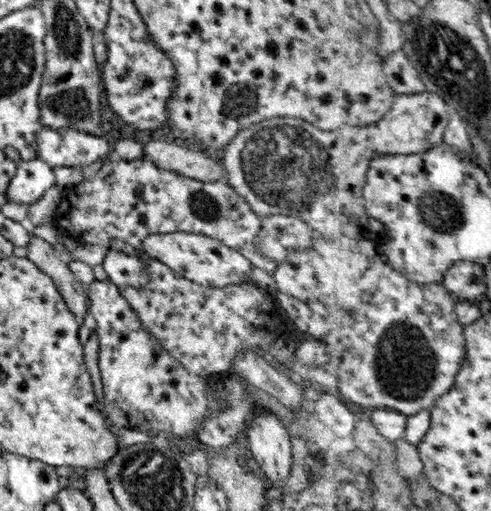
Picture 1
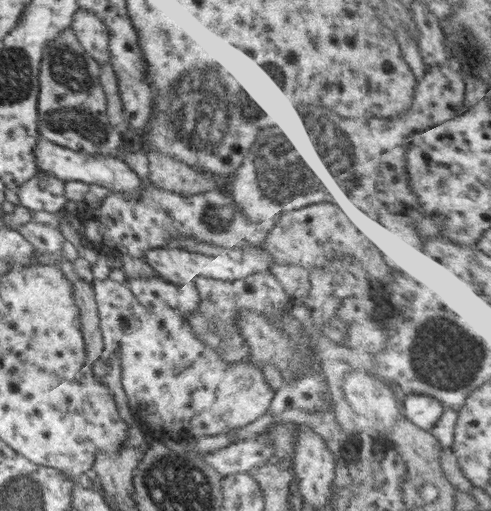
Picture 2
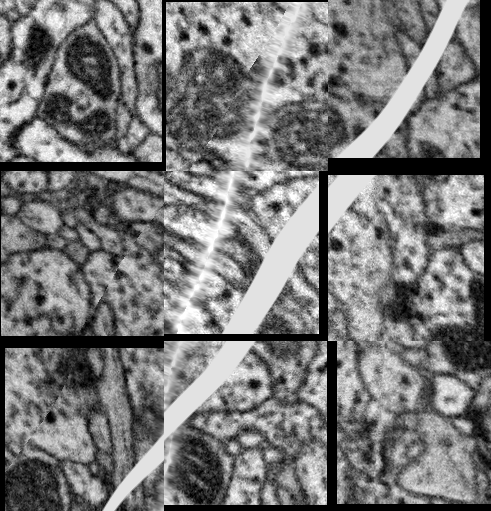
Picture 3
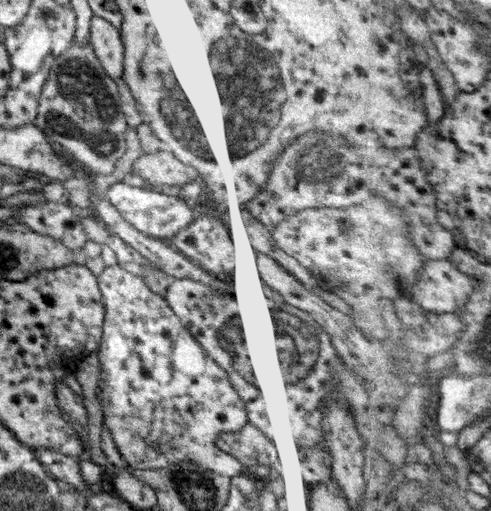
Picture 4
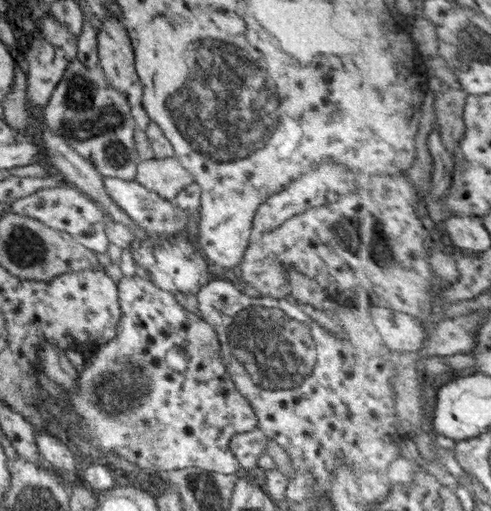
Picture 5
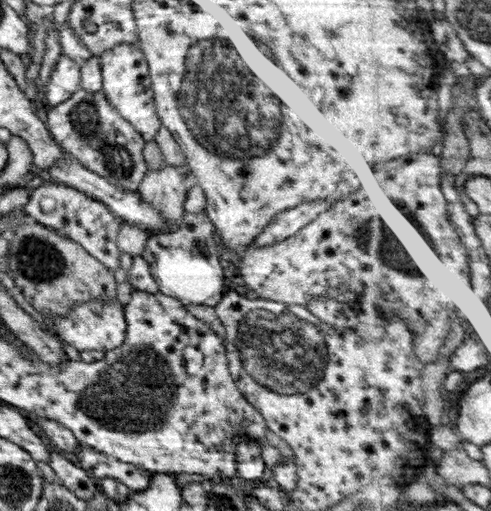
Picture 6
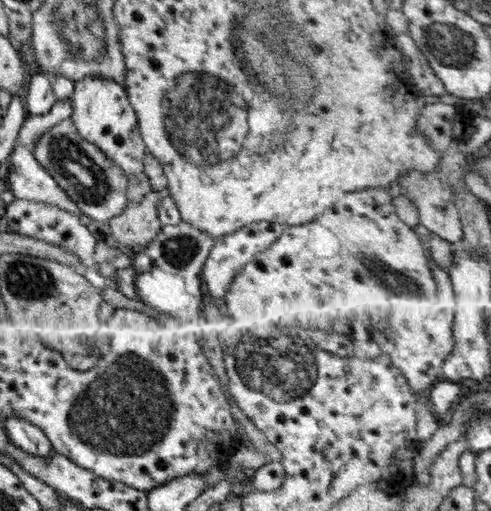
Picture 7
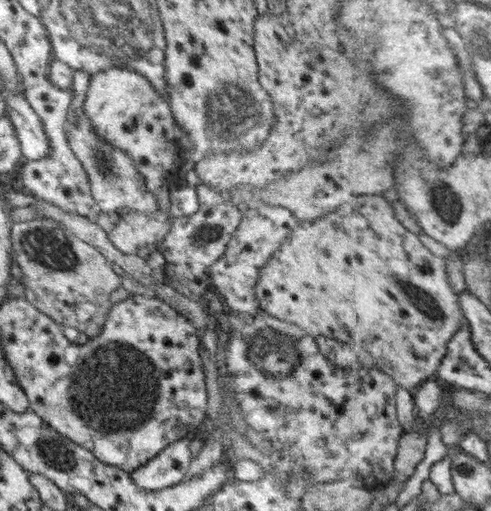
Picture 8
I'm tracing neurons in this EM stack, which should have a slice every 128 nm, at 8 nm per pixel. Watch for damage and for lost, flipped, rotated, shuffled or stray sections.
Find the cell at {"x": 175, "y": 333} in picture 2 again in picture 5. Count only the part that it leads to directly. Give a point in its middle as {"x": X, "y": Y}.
{"x": 165, "y": 420}

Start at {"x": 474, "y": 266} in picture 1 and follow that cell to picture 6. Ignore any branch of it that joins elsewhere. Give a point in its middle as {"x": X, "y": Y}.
{"x": 483, "y": 190}

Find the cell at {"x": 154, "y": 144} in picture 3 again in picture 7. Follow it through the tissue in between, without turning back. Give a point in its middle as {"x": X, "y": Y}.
{"x": 139, "y": 224}

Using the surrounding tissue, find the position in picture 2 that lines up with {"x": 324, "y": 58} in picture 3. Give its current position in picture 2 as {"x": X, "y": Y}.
{"x": 322, "y": 64}

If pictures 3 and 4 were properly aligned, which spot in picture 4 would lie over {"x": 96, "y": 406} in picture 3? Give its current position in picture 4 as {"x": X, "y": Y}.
{"x": 90, "y": 411}

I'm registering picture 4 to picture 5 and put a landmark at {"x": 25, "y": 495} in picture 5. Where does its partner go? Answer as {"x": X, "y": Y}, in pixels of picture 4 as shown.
{"x": 16, "y": 493}

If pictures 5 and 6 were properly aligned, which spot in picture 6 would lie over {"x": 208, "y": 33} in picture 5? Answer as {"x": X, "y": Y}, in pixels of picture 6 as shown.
{"x": 212, "y": 29}

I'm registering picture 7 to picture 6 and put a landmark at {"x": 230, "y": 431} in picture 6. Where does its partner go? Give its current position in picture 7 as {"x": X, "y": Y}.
{"x": 221, "y": 446}

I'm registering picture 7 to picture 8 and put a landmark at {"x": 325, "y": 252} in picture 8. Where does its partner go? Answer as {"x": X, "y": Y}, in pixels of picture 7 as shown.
{"x": 317, "y": 262}

